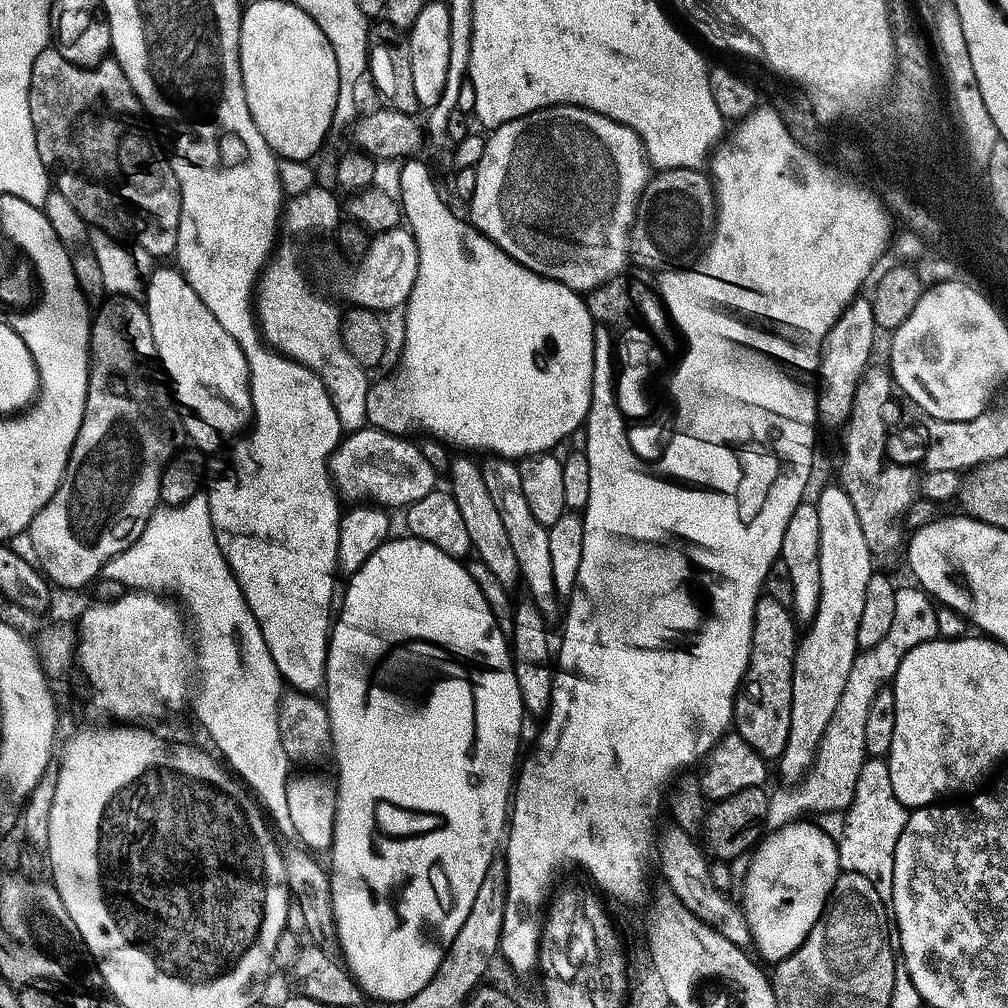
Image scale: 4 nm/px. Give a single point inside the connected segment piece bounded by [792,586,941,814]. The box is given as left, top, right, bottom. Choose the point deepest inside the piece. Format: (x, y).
(830, 787)

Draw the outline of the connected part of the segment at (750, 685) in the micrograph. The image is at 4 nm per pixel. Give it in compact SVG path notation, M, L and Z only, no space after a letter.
M767 594L760 597L756 613L754 614L754 642L750 654L750 666L744 675L744 687L736 697L735 731L763 760L769 762L779 761L786 750L786 744L790 742L790 730L792 726L792 711L794 710L794 666L796 665L796 650L798 647L798 634L796 636L798 621L793 609L776 602Z

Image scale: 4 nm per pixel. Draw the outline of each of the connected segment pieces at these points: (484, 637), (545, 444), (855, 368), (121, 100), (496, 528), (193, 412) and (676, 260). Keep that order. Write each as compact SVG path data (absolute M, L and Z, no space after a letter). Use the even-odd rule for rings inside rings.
M415 538L396 539L389 539L376 551L374 558L366 562L360 573L351 577L348 593L345 596L343 593L328 645L326 711L333 726L334 767L340 771L336 790L338 814L330 853L332 913L336 919L334 936L337 941L340 939L340 948L344 951L342 960L347 971L365 997L369 1001L381 1000L384 1004L403 1006L430 986L438 974L448 948L470 917L491 863L501 851L510 824L510 805L514 800L518 765L522 760L520 739L524 736L526 711L509 637L502 634L494 618L494 610L490 610L490 602L486 602L478 582L474 582L467 567L461 561L450 558L450 554L442 554L438 546L430 546Z
M409 159L400 172L400 194L398 200L403 207L403 219L416 239L420 265L414 290L406 305L408 317L404 320L404 353L400 356L400 369L389 380L381 384L373 383L366 398L368 424L378 431L388 432L394 436L407 437L415 428L429 432L436 440L444 444L453 444L456 448L465 448L465 453L488 452L493 457L513 462L523 462L530 456L543 456L556 450L567 436L585 427L588 411L592 409L592 387L596 384L596 337L597 321L592 319L585 297L581 293L562 286L557 280L543 280L538 274L526 270L510 254L506 254L490 238L486 238L467 219L452 213L450 205L444 201L442 193L432 181L432 172L423 164L424 160ZM488 436L500 436L500 441L488 440Z
M858 298L854 301L846 315L838 321L832 333L828 335L828 340L824 344L824 355L820 361L818 373L822 381L818 399L823 427L843 429L847 425L854 410L858 386L863 382L865 374L873 363L872 355L876 352L878 329L872 309L873 301L864 299Z
M49 50L42 53L38 62L34 64L34 78L30 90L30 112L34 118L34 130L38 138L38 154L44 165L48 167L49 173L54 177L55 189L66 196L67 201L76 208L85 222L93 229L101 230L117 241L140 246L146 253L156 258L173 257L177 250L178 234L181 232L182 190L172 169L169 153L166 148L166 153L164 153L164 148L160 145L161 133L152 117L144 109L144 103L140 101L138 94L134 94L134 86L130 86L130 78L126 78L126 70L122 70L118 61L115 58L109 58L102 61L97 68L80 68L77 64L71 64L66 58L60 56L59 51Z
M475 459L456 460L452 464L452 485L450 491L454 502L458 502L458 510L462 510L462 519L466 522L466 530L470 534L473 553L483 564L490 566L502 582L506 589L515 589L515 584L521 583L520 563L514 555L514 545L510 542L510 537L506 535L506 525L502 523L498 509L494 507L494 501L490 499L490 494L486 490L486 478L483 467L479 463L475 464Z
M160 268L146 280L156 359L180 410L185 437L204 452L216 452L245 435L253 423L252 375L242 346L206 310L206 302L194 294L194 286L186 282L183 272L172 268Z
M699 168L657 171L640 199L640 213L632 229L631 263L653 274L695 265L716 235L716 210L716 190L707 171Z

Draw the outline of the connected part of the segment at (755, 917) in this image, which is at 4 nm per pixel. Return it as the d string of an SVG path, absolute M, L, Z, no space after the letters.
M796 824L793 828L774 832L755 851L756 858L748 870L744 900L742 899L742 911L752 931L752 944L760 951L759 959L769 960L769 965L772 966L791 958L804 945L806 938L810 938L814 926L823 918L824 910L828 907L832 893L836 890L836 883L842 875L837 841L831 840L822 829L815 828L812 824Z

